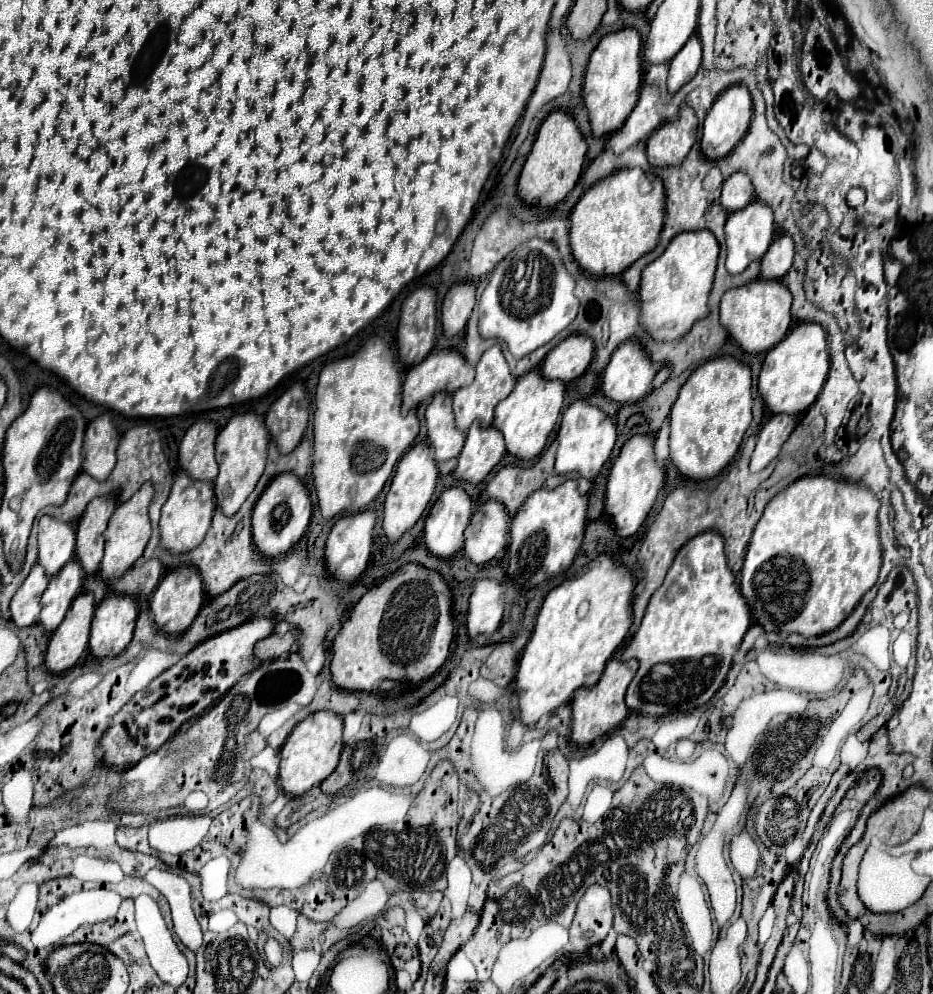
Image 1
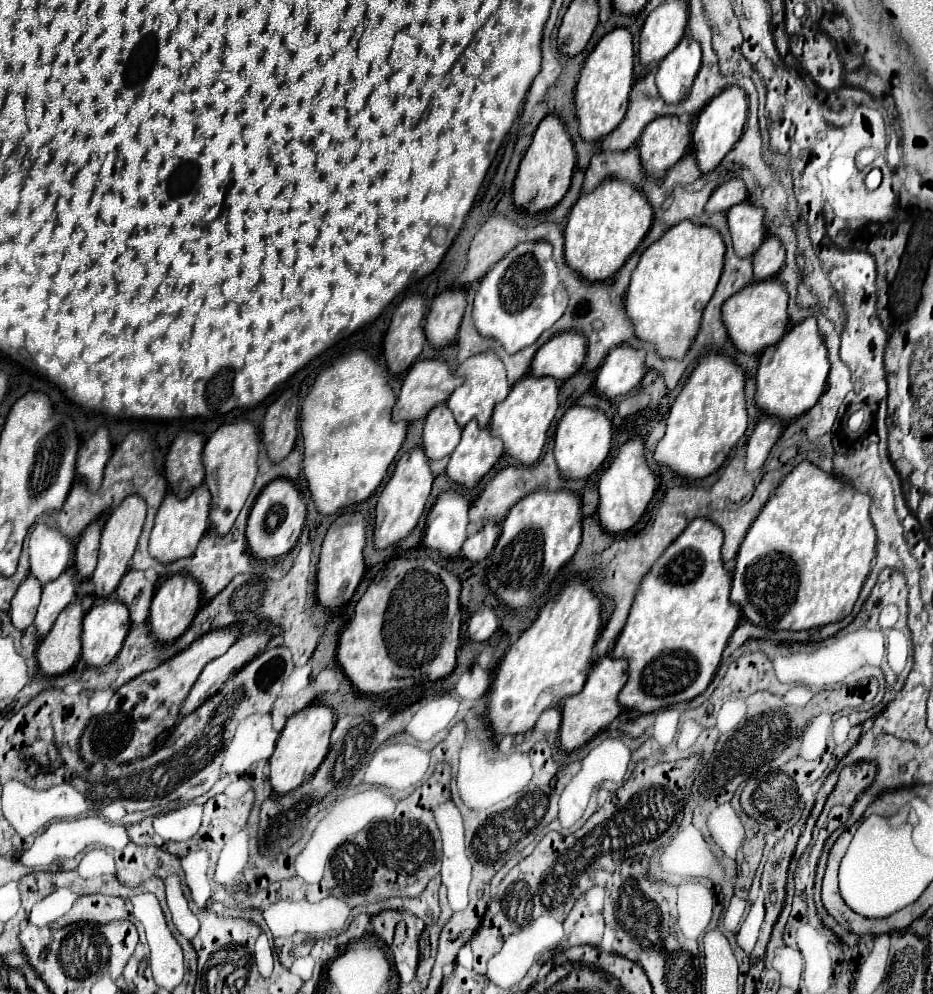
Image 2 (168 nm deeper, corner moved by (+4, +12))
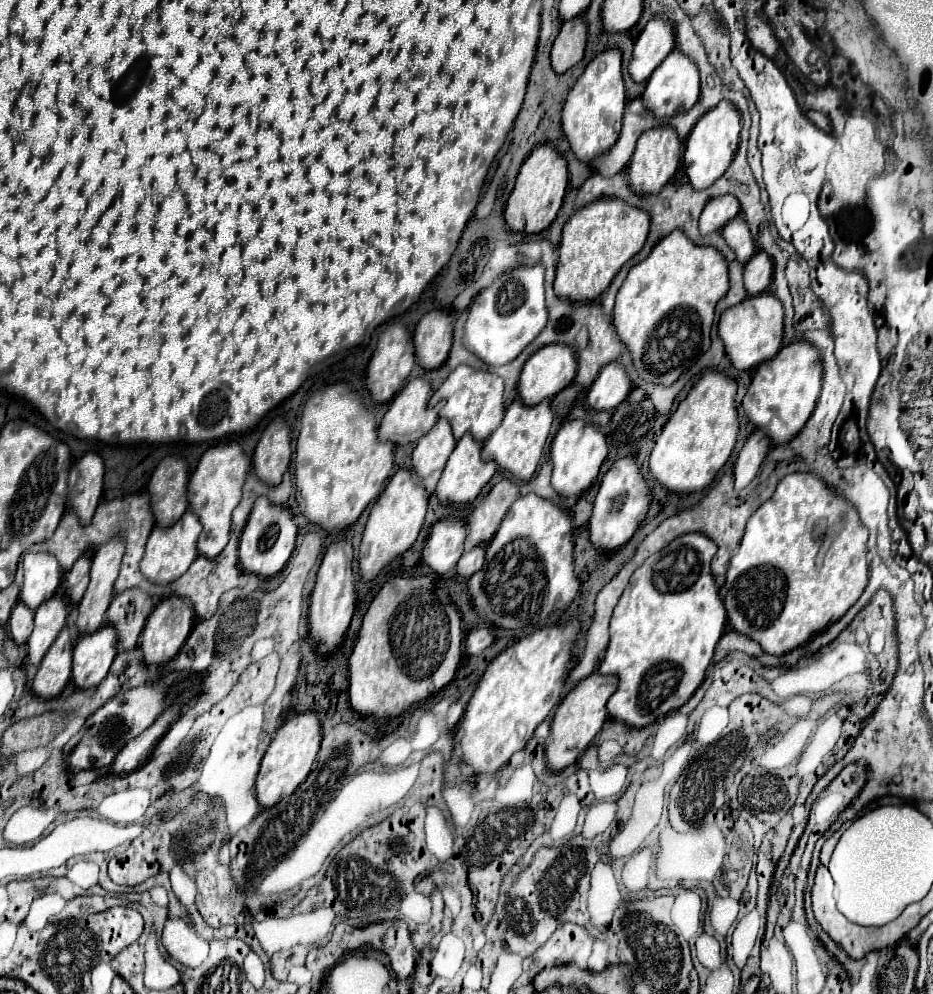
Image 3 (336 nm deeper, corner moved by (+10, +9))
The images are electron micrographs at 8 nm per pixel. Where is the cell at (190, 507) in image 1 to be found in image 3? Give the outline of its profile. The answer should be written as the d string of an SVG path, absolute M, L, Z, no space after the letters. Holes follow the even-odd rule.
M187 509L185 515L173 527L169 527L169 529L155 527L153 533L149 535L147 549L145 549L145 555L141 559L143 577L155 585L169 585L175 579L179 579L199 555L197 553L197 535L199 533L201 533L201 523L191 509Z

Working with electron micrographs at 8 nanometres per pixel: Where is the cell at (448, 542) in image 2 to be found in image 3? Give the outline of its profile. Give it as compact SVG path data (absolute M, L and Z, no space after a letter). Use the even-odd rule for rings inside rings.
M439 521L431 527L431 535L423 547L423 563L437 575L455 569L463 555L463 541L467 527L461 521Z

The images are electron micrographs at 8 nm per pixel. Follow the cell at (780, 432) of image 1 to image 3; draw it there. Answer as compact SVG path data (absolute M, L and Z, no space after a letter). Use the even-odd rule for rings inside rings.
M755 431L745 441L735 463L735 491L745 489L755 479L769 449L771 449L771 441L763 431Z

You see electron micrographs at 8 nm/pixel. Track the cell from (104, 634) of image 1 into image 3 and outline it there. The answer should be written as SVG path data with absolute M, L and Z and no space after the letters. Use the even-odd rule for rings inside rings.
M101 627L93 635L79 637L73 651L73 685L77 689L93 689L105 677L117 655L117 635L109 627Z

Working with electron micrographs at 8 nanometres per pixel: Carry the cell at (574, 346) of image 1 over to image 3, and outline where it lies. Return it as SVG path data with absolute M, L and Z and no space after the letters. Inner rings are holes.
M545 345L533 353L519 379L519 399L529 403L529 407L551 399L561 389L571 385L577 371L577 359L571 347L565 345Z

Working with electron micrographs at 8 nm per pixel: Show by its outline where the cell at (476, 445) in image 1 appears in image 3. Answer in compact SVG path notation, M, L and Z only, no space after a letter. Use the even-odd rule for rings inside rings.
M467 433L451 453L435 495L441 505L467 505L477 499L481 489L497 471L495 463L483 463L481 445Z

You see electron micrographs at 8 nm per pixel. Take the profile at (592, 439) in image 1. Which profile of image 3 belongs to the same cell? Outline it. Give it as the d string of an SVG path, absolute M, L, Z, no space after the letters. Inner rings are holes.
M581 419L563 423L551 443L551 463L553 463L551 485L563 497L579 497L597 479L599 469L601 469L603 461L607 459L607 453L609 453L607 441L599 427L587 425Z

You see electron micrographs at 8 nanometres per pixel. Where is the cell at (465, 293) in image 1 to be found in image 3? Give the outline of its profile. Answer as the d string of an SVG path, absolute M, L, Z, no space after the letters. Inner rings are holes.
M433 309L425 313L413 333L415 355L425 371L433 371L447 361L453 341L453 315Z

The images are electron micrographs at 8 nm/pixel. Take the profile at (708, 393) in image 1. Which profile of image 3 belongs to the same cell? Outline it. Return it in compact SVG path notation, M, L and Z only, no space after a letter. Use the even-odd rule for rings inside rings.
M707 371L677 411L665 423L649 459L655 481L673 493L693 493L705 489L733 453L739 421L735 407L737 383L717 371Z

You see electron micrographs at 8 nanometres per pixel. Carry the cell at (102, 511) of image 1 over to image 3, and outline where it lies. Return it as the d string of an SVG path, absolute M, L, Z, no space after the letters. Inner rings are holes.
M81 557L73 569L69 573L65 573L65 595L69 599L69 603L77 605L83 595L85 595L85 589L87 589L87 583L89 583L89 567L91 567L91 561L87 557Z

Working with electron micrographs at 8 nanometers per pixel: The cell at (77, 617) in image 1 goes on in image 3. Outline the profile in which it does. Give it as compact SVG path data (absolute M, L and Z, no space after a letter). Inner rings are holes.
M65 627L65 631L61 631L61 637L57 637L57 643L53 643L45 659L41 661L41 667L37 669L31 685L33 693L41 699L55 699L57 695L61 695L71 677L71 657L73 641L69 629Z

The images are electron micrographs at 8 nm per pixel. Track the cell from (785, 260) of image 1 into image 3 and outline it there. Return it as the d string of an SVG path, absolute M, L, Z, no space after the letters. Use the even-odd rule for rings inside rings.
M759 251L753 255L753 259L749 263L745 263L745 271L743 271L743 281L745 281L745 289L747 295L755 297L763 291L767 291L767 287L771 285L773 279L773 261L765 251Z

